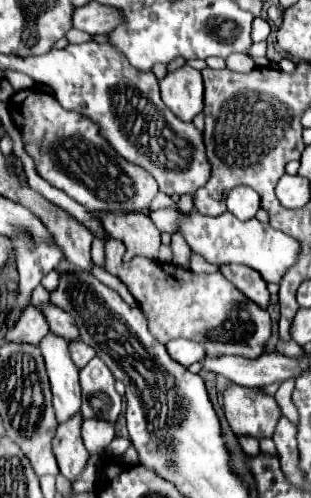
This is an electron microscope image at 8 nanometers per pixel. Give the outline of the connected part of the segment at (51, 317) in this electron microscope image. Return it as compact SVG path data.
M41 306L41 312L47 316L47 322L51 324L51 332L73 342L79 340L79 328L75 324L75 320L71 320L71 316L67 312L63 312L57 306Z

